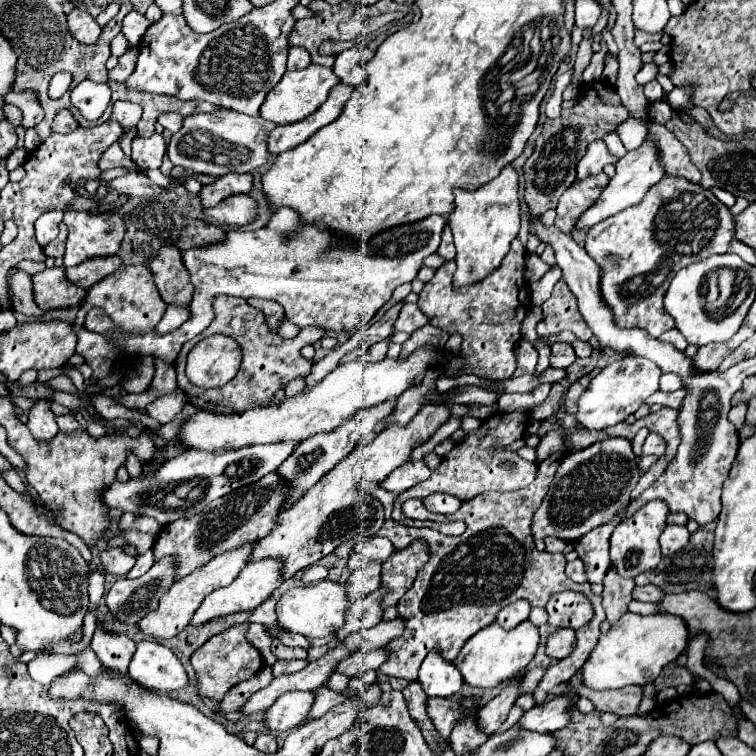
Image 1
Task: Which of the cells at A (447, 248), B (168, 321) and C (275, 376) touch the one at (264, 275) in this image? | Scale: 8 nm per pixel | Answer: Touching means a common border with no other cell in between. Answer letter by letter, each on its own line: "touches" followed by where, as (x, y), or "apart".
A: touches (440, 238)
B: touches (179, 326)
C: touches (211, 320)

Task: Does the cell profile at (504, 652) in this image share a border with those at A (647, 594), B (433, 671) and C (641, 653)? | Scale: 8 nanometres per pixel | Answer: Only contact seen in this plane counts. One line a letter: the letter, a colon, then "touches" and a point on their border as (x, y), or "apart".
A: apart
B: touches (457, 670)
C: apart

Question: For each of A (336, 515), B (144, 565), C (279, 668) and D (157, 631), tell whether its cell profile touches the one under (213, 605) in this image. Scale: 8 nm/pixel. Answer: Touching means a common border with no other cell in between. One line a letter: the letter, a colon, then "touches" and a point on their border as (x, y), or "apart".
A: touches (271, 558)
B: apart
C: apart
D: touches (214, 591)

